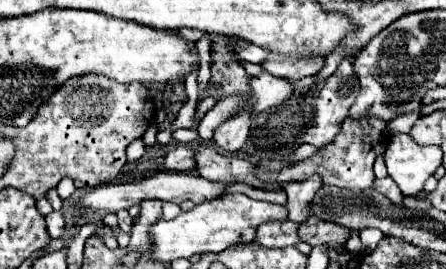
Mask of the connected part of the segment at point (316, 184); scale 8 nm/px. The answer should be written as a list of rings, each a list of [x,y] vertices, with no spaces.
[[[313,176],[305,182],[289,182],[283,186],[283,190],[287,192],[289,200],[287,200],[287,210],[289,210],[289,220],[293,222],[307,222],[307,218],[311,216],[309,212],[309,204],[313,200],[313,196],[317,194],[317,190],[321,188],[321,178]]]

